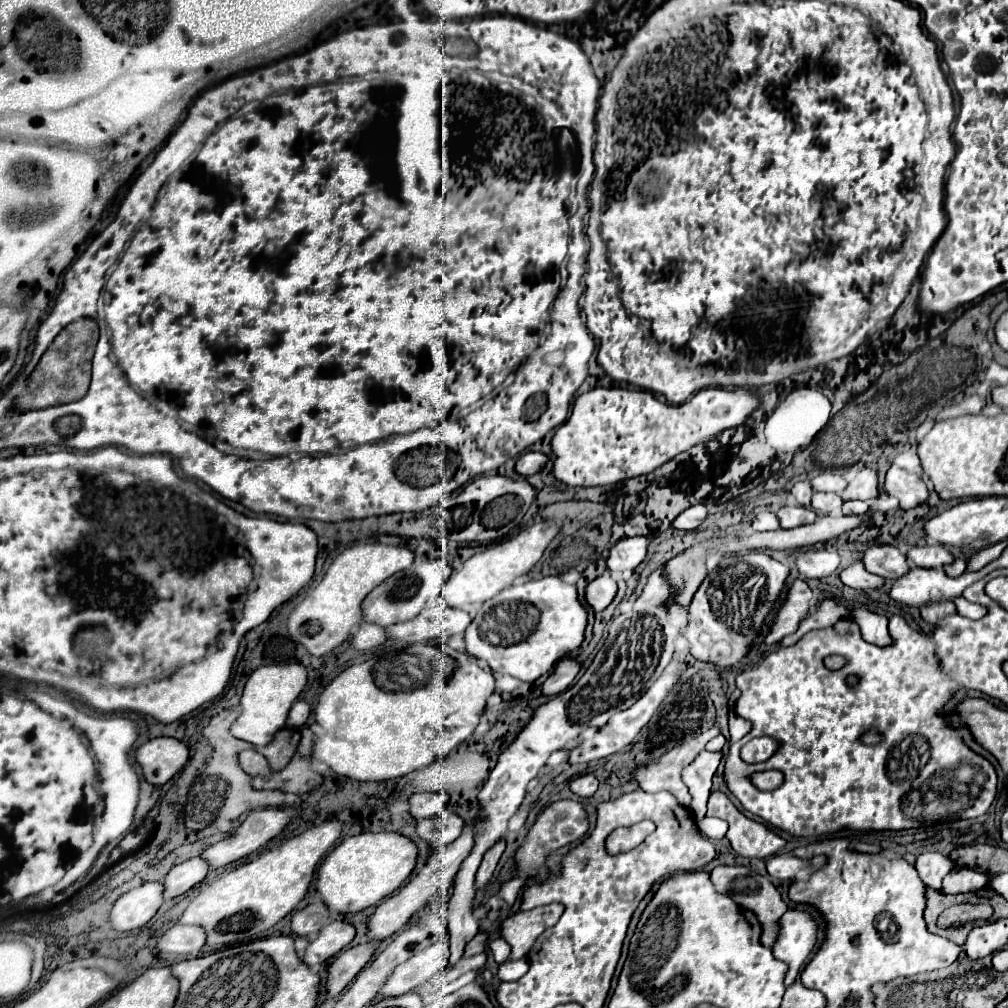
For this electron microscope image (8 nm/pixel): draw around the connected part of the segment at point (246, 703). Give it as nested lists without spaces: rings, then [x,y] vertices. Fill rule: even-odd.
[[[272,663],[272,665],[258,667],[246,681],[246,687],[240,699],[242,713],[234,721],[230,733],[256,747],[268,745],[274,739],[276,731],[280,731],[286,725],[288,711],[292,703],[298,699],[298,695],[302,693],[302,689],[306,687],[306,681],[308,681],[308,673],[306,673],[306,667],[300,663]]]

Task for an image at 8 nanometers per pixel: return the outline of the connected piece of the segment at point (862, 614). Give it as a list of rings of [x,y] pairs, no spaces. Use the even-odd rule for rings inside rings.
[[[856,609],[850,613],[852,619],[856,619],[860,631],[862,631],[862,639],[874,645],[890,645],[890,633],[888,633],[888,619],[884,615],[866,611],[866,609]]]

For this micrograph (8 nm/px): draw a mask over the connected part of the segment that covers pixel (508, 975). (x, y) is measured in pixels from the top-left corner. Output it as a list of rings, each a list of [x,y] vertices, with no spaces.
[[[516,959],[516,961],[506,961],[500,965],[498,969],[498,977],[500,981],[516,981],[520,979],[524,973],[528,971],[528,961],[524,959]]]

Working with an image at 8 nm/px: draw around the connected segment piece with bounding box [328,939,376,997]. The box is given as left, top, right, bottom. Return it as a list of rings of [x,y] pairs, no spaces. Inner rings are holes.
[[[368,939],[342,951],[336,957],[336,961],[328,967],[328,995],[330,997],[338,995],[370,961],[374,951],[376,951],[376,941],[368,941]]]

